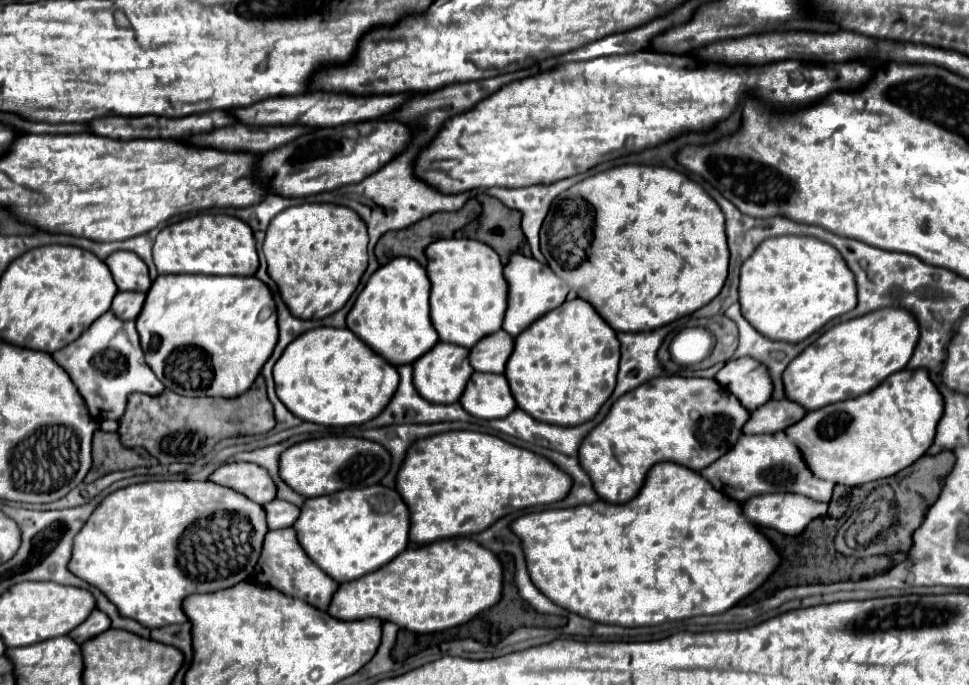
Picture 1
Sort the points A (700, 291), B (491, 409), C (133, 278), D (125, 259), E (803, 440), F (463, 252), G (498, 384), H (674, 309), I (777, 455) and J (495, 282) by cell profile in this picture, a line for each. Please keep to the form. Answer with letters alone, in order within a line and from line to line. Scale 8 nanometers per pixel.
A H
B G
C D
E
F J
I

